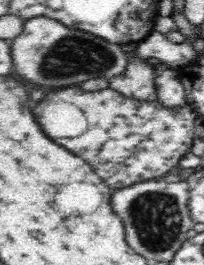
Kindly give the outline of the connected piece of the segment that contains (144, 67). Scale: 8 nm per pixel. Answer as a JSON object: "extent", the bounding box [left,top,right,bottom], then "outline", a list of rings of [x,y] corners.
{"extent":[109,50,159,102],"outline":[[[129,50],[127,68],[109,79],[109,88],[113,88],[128,98],[153,102],[158,98],[155,79],[159,66],[156,62],[140,58],[138,50]]]}

